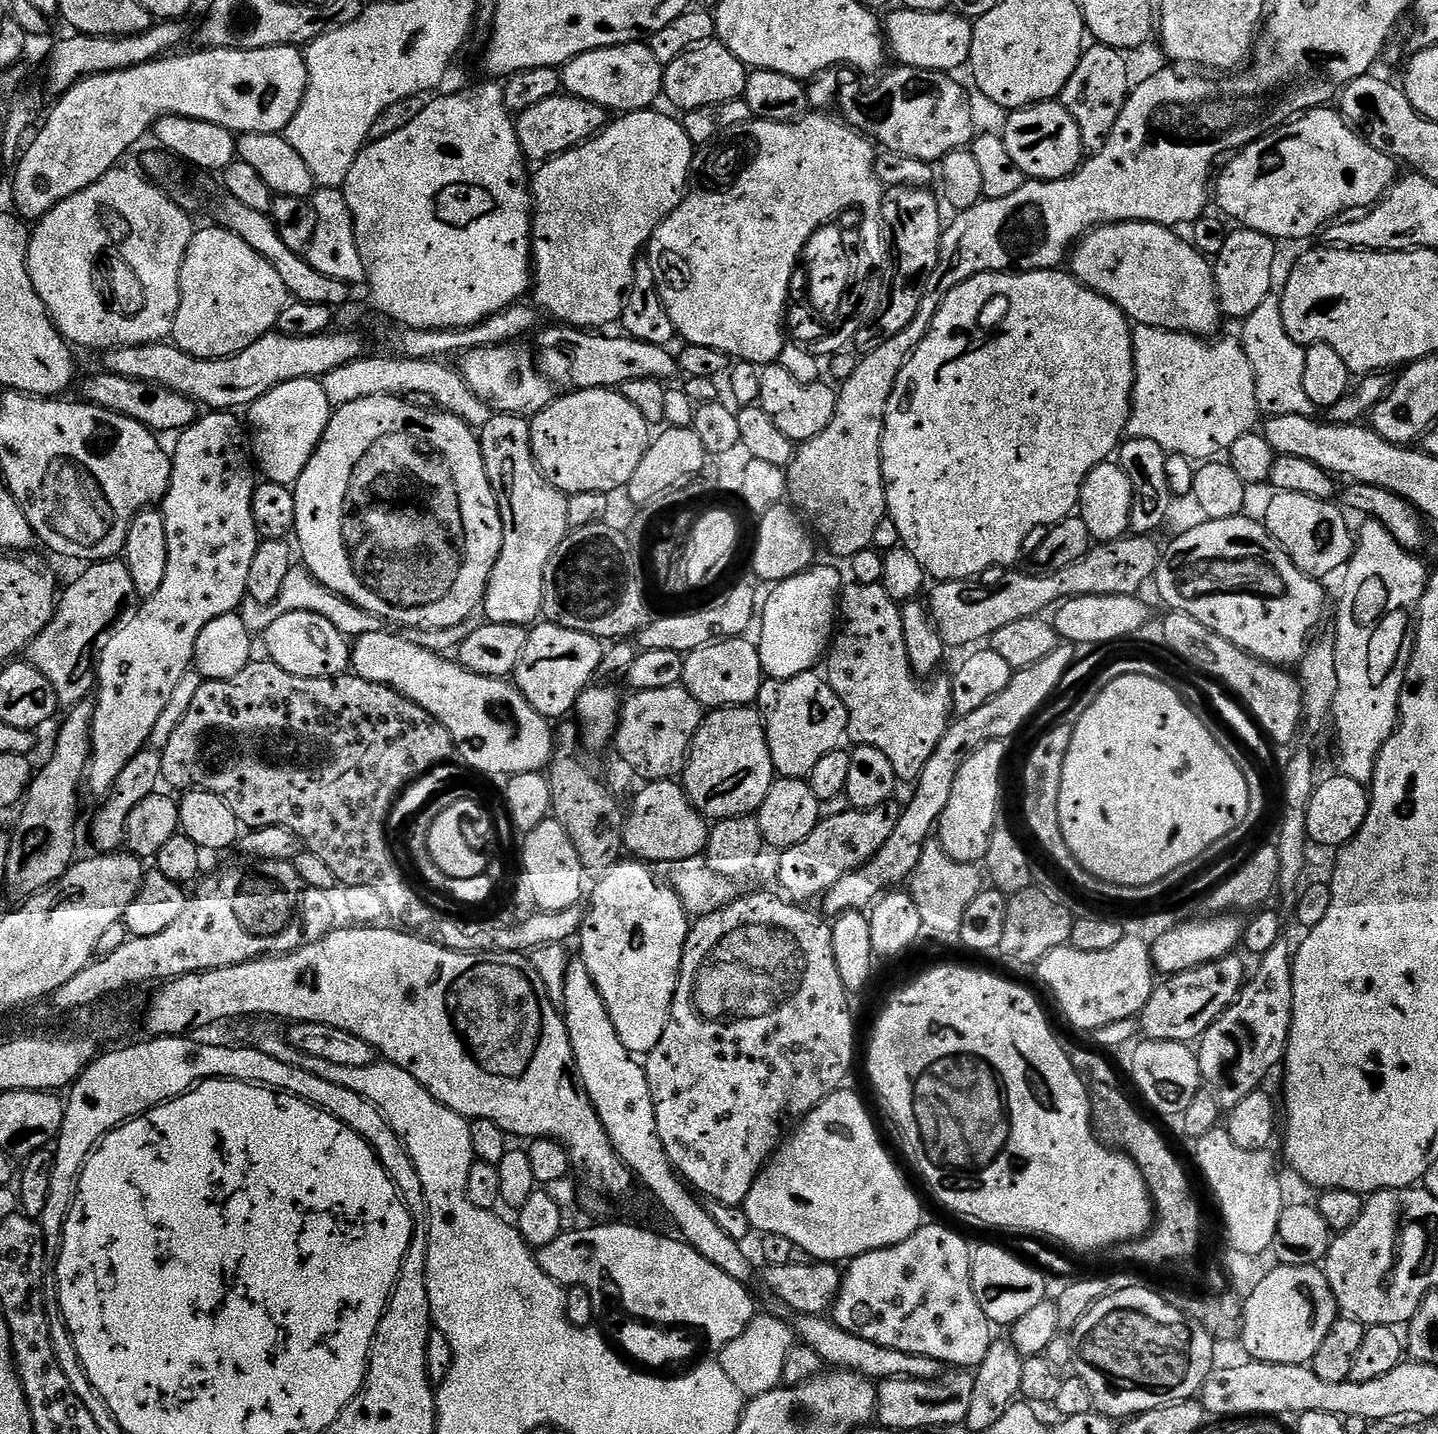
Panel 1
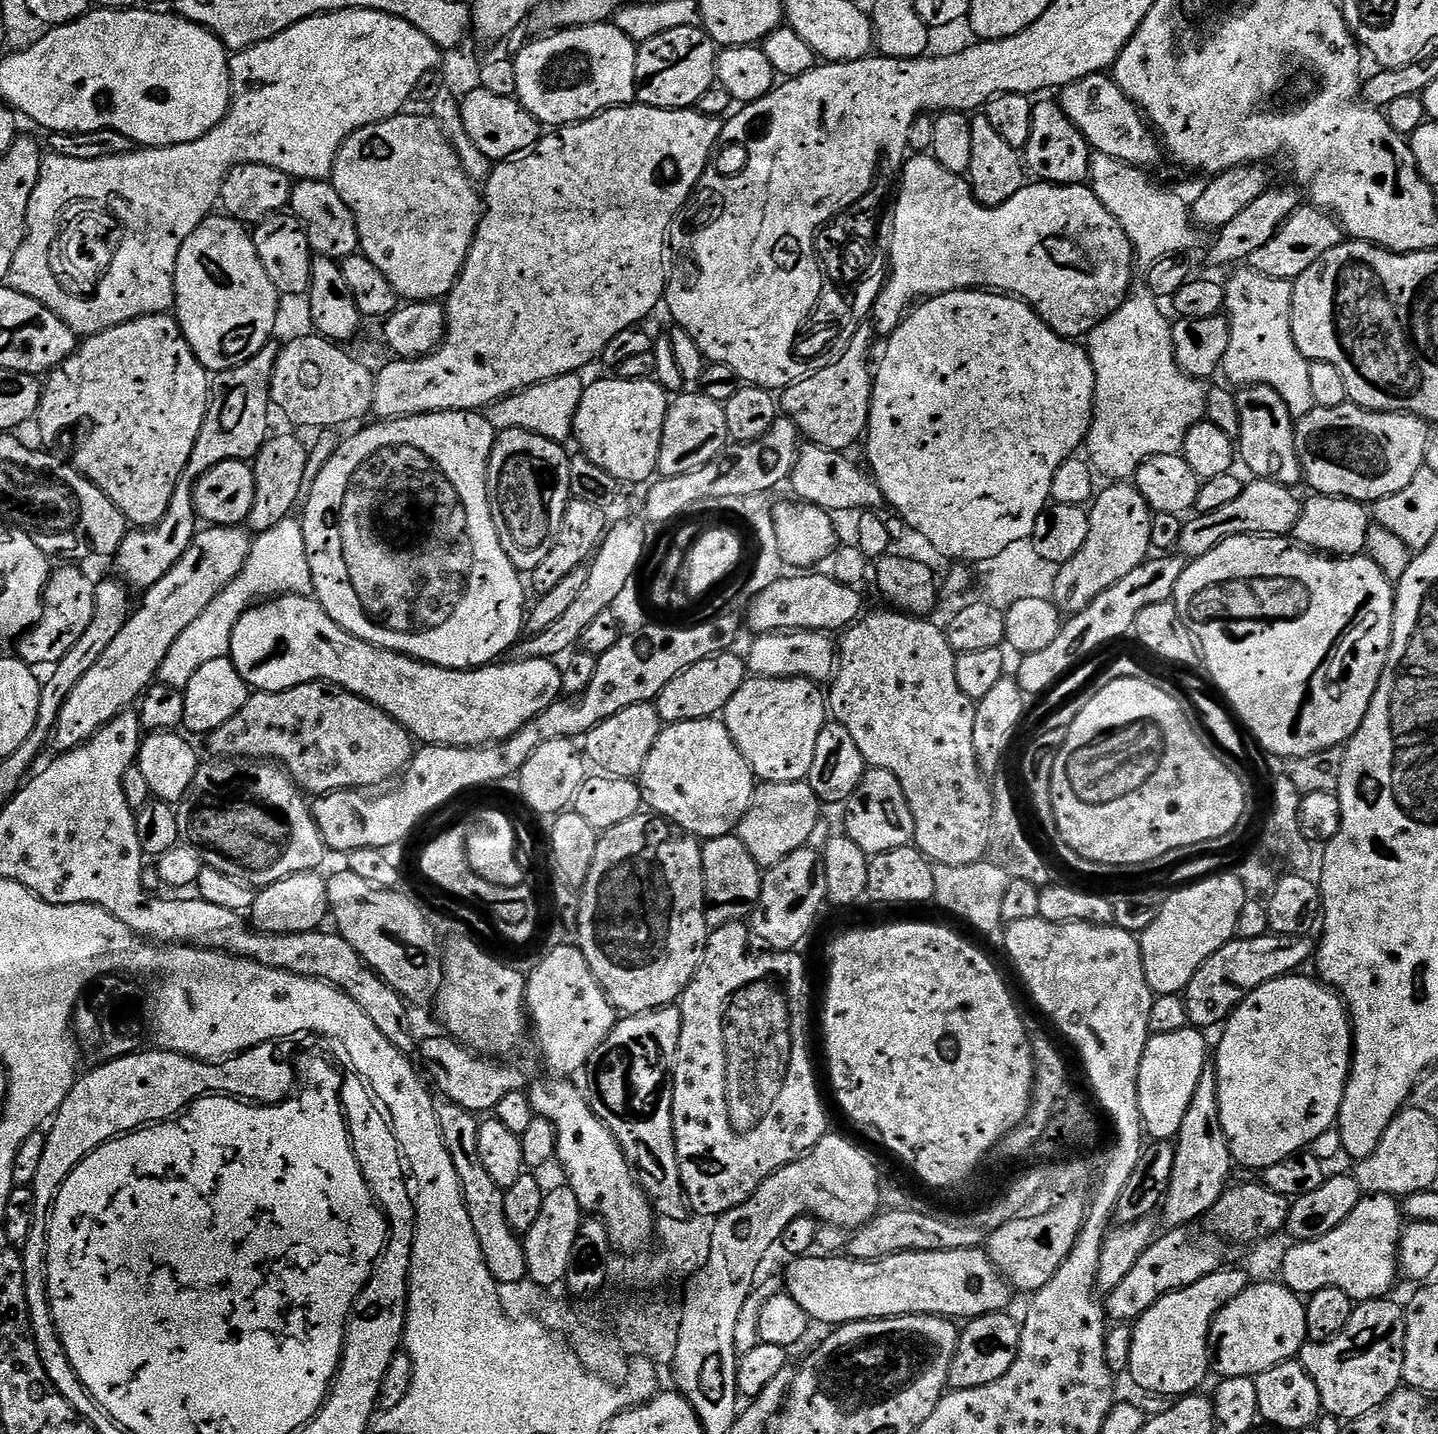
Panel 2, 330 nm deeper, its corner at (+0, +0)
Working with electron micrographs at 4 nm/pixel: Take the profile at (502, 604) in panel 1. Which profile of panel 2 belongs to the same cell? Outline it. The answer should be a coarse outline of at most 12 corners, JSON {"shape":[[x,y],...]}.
{"shape":[[499,433],[492,521],[521,574],[550,554],[572,496],[564,444]]}

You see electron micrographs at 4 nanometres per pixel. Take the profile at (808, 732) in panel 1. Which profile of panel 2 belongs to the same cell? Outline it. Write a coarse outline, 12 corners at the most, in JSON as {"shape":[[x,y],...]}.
{"shape":[[757,675],[722,719],[757,781],[807,781],[830,716],[806,678]]}

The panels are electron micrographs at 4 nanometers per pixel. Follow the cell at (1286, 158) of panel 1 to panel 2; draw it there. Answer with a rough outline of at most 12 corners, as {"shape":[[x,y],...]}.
{"shape":[[1111,75],[1059,89],[1093,152],[1145,170],[1162,144]]}

